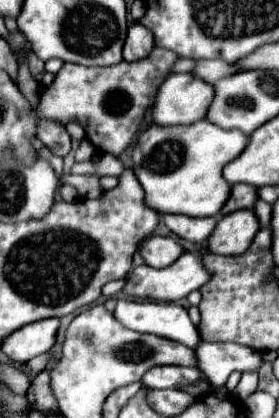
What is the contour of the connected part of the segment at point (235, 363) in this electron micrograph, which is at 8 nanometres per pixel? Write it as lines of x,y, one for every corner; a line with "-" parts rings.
203,339
195,347
195,359
199,371
213,387
223,387
233,371
255,371
261,365
261,355
249,347
239,347
237,343
209,343

